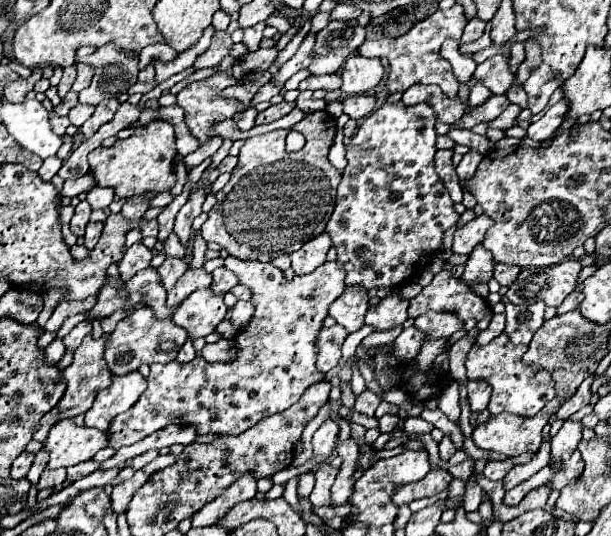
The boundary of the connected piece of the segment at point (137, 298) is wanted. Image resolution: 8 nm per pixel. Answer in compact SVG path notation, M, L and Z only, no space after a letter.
M145 268L137 276L133 276L131 280L127 280L123 284L105 284L101 288L101 294L97 294L97 304L91 310L91 314L95 314L95 316L111 316L117 310L133 310L137 304L149 306L157 320L171 320L173 312L177 310L177 306L169 308L165 304L165 288L161 284L161 276L157 274L157 270L155 268Z

